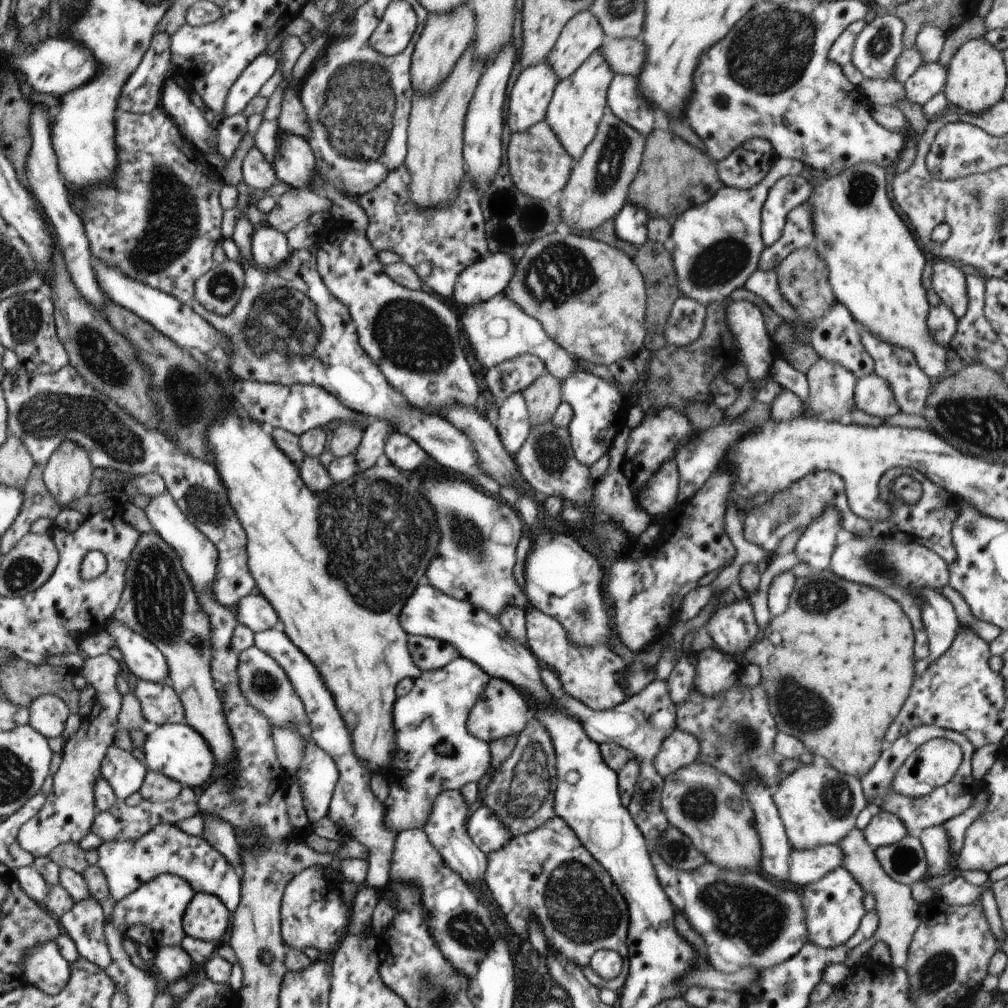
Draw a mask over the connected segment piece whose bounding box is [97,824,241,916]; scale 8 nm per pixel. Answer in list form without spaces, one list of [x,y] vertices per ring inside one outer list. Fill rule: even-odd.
[[[157,824],[153,830],[135,840],[103,842],[97,848],[97,856],[97,868],[107,882],[109,896],[115,902],[123,900],[123,896],[131,896],[131,892],[155,876],[169,874],[181,878],[193,890],[193,894],[215,896],[231,916],[239,904],[241,878],[235,866],[229,864],[223,854],[209,846],[201,836],[187,836],[171,824]]]

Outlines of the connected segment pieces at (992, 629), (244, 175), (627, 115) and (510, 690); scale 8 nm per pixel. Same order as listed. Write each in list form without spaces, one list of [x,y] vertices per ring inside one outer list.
[[[945,586],[945,588],[941,590],[941,596],[951,604],[957,622],[959,622],[963,628],[969,628],[971,632],[975,632],[983,642],[989,644],[989,642],[993,642],[993,640],[1001,634],[1001,628],[997,628],[997,626],[993,626],[993,624],[987,624],[987,622],[983,622],[983,620],[979,620],[979,618],[975,618],[975,616],[971,614],[971,608],[967,606],[967,602],[965,602],[965,600],[961,598],[961,594],[959,594],[957,590],[953,590],[951,586]]]
[[[251,148],[241,164],[241,180],[249,190],[265,190],[275,180],[275,172],[257,148]]]
[[[613,76],[607,88],[607,108],[637,132],[651,132],[653,110],[643,102],[643,98],[639,98],[635,76]]]
[[[493,680],[487,684],[487,688],[483,690],[483,694],[477,698],[475,706],[469,712],[467,718],[467,730],[471,736],[485,740],[485,742],[493,742],[493,740],[503,740],[507,736],[517,736],[525,724],[527,724],[527,712],[529,706],[523,700],[523,696],[505,680]]]

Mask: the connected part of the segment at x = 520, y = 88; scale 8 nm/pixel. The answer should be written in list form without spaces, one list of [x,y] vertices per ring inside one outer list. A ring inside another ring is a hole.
[[[545,62],[529,66],[517,76],[507,98],[507,124],[511,134],[523,134],[533,124],[545,120],[557,84],[557,76]]]

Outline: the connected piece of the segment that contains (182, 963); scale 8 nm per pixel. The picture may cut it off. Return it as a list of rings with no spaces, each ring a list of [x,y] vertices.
[[[165,946],[155,952],[153,958],[159,980],[183,980],[191,974],[191,960],[181,946]]]

